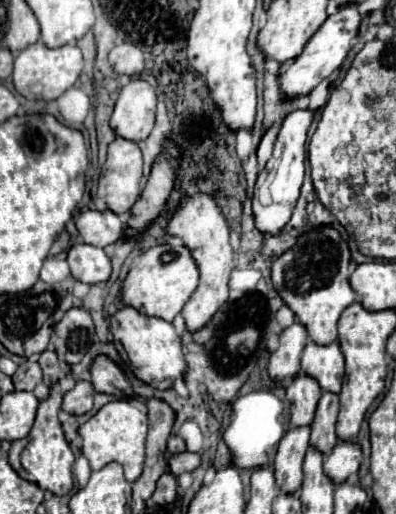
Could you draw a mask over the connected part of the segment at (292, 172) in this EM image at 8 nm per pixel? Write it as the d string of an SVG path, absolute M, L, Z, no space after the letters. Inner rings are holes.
M293 111L283 119L279 137L275 141L273 157L267 161L265 169L261 171L255 193L253 193L253 215L255 225L261 233L277 233L285 223L291 219L293 207L299 199L299 189L303 185L303 173L305 173L305 143L307 143L307 129L313 121L313 111Z

